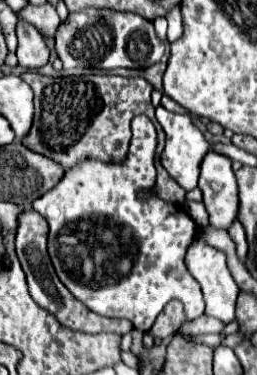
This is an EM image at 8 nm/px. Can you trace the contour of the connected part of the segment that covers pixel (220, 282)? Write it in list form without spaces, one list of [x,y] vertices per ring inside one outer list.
[[[199,232],[195,236],[195,242],[191,244],[191,248],[187,250],[187,256],[185,256],[185,262],[187,262],[187,268],[189,272],[193,274],[193,278],[201,284],[201,290],[203,290],[203,298],[205,298],[205,314],[207,316],[213,316],[217,320],[221,320],[223,324],[229,324],[233,322],[235,318],[235,300],[237,300],[237,294],[239,294],[239,288],[233,280],[233,276],[229,274],[229,268],[225,264],[225,254],[221,250],[215,250],[211,248],[203,234]]]

